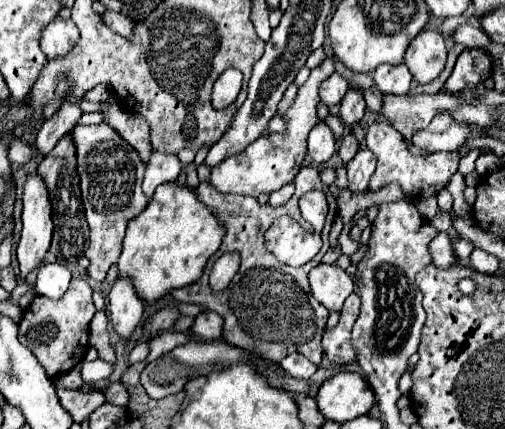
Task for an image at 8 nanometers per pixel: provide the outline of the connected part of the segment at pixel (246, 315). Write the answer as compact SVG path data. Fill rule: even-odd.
M305 166L297 172L295 180L295 194L291 196L289 202L285 202L283 206L272 207L269 204L259 204L255 198L251 196L237 196L237 194L223 194L213 190L211 182L201 182L197 188L197 194L201 198L201 202L205 202L209 208L213 208L213 212L219 212L221 222L227 228L227 234L223 238L221 244L221 254L223 252L239 252L241 256L241 266L237 270L237 274L233 276L231 284L223 290L223 292L213 292L209 288L209 272L213 268L213 262L219 258L219 250L217 254L213 254L201 274L201 278L185 288L177 288L171 292L171 298L177 302L187 302L187 304L201 304L201 306L213 306L211 312L217 312L223 316L225 320L225 332L223 332L223 340L251 350L267 360L279 362L285 354L289 352L301 352L303 356L307 356L311 362L319 364L321 356L323 356L323 348L321 348L321 334L325 330L327 324L327 308L317 302L311 294L309 282L307 282L307 274L309 270L321 262L323 254L329 248L329 230L331 224L335 220L335 198L329 192L329 186L325 186L319 180L319 170ZM309 190L323 190L329 202L329 214L325 220L325 228L321 232L321 240L323 246L319 250L319 254L309 262L303 264L301 268L291 268L287 264L273 264L267 258L267 248L265 248L265 230L271 225L273 220L280 216L289 216L293 220L297 220L307 232L313 232L311 224L303 220L301 210L297 206L299 196L307 194Z

